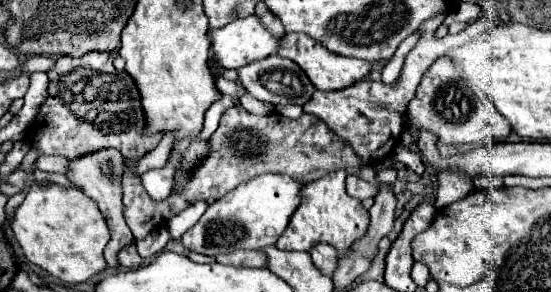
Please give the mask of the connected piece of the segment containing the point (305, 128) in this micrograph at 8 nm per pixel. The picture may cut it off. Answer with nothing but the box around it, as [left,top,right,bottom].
[123,106,363,240]

